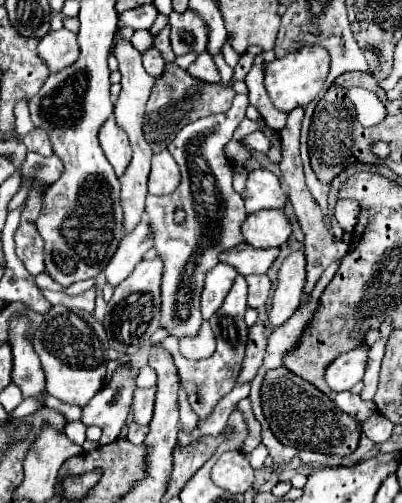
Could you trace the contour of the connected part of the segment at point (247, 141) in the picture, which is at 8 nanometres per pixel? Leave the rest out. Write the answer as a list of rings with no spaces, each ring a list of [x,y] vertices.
[[[251,132],[251,134],[247,134],[241,142],[243,142],[245,146],[253,148],[255,152],[261,152],[261,154],[265,154],[265,152],[269,150],[269,138],[267,138],[263,132]]]

